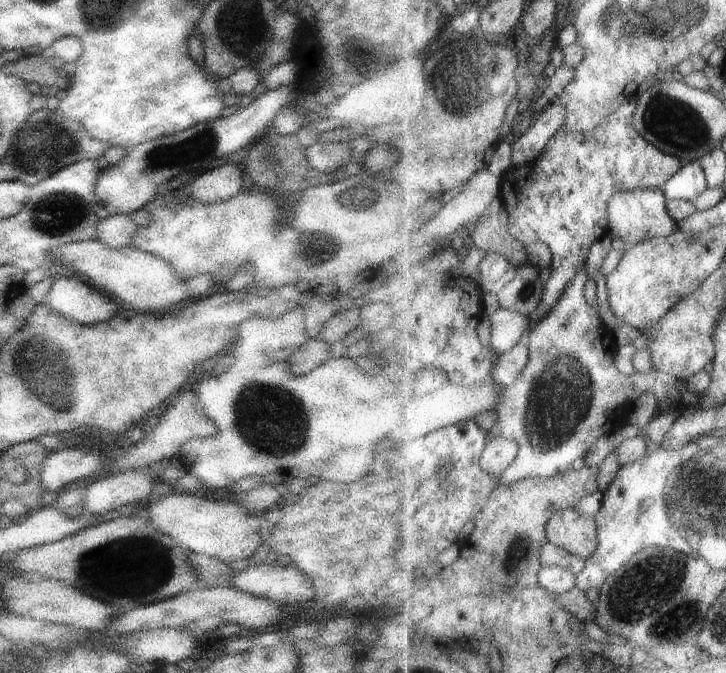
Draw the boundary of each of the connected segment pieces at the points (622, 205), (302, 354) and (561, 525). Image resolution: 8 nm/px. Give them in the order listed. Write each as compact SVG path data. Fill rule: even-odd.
M663 188L654 190L624 189L617 191L609 201L607 214L609 217L609 234L613 239L623 239L630 245L638 245L643 242L662 238L678 232L679 222L668 210L669 199Z
M311 339L301 345L287 361L293 376L304 376L319 368L331 358L331 349L326 342Z
M574 507L561 511L547 527L549 540L586 562L599 550L599 529L594 517L582 517Z

